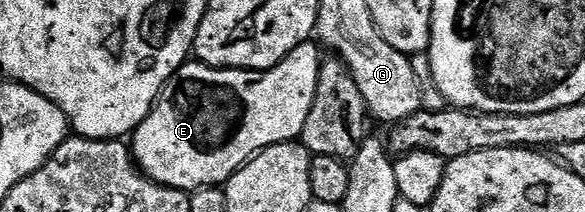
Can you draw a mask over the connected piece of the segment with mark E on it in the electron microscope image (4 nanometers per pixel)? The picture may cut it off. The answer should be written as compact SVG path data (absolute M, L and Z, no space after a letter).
M312 40L304 41L302 45L295 47L295 51L288 53L279 64L270 69L216 69L200 63L182 65L175 76L162 89L160 97L154 101L153 109L147 115L147 119L143 119L141 126L134 129L131 134L133 160L136 161L138 169L156 185L166 185L172 189L192 191L201 189L205 185L221 187L229 180L232 173L239 171L262 149L278 145L284 141L297 141L303 131L303 123L307 123L307 111L311 111L311 103L315 101L315 83L319 83L319 67L323 60L322 50L316 44L313 46L313 44Z

